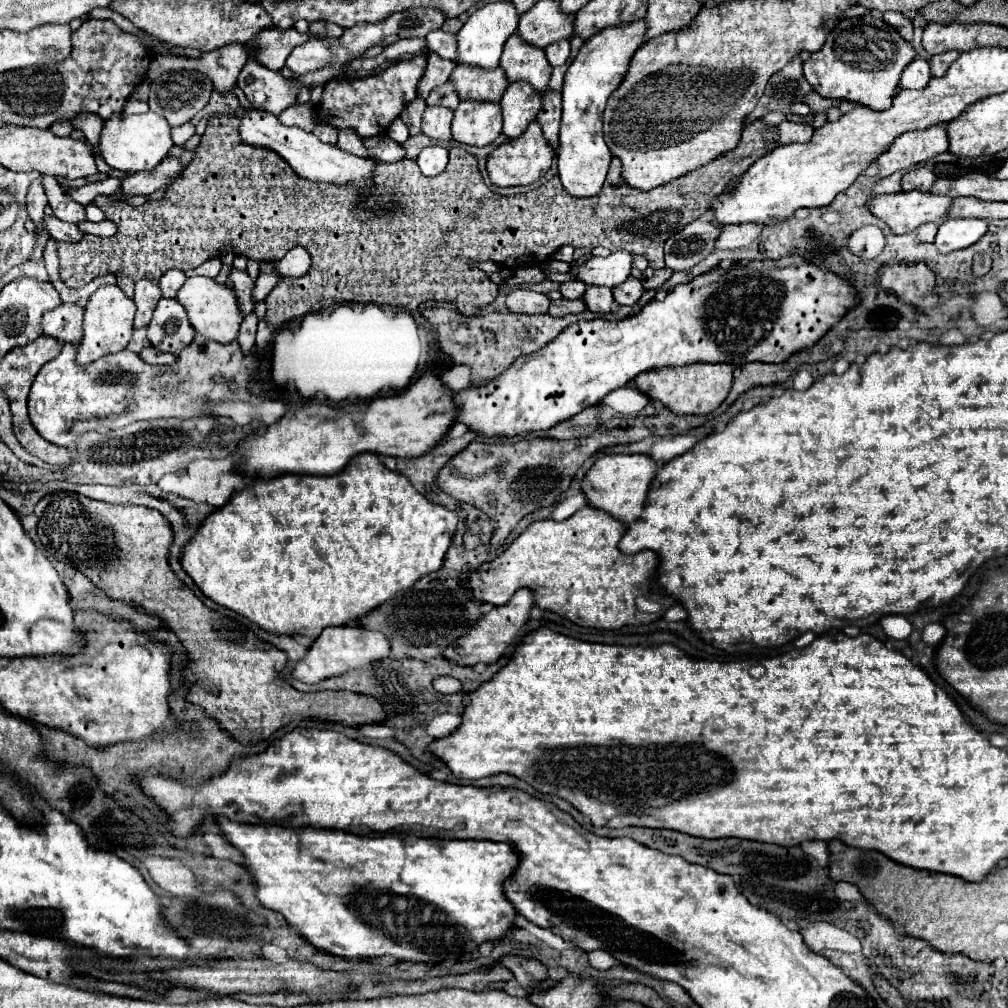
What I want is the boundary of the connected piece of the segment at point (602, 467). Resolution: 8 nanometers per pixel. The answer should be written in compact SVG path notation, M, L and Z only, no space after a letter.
M616 454L616 456L602 456L596 464L588 470L582 490L590 502L590 506L606 510L610 516L622 520L624 524L632 524L640 518L644 510L644 502L648 498L648 488L656 478L660 464L648 454Z

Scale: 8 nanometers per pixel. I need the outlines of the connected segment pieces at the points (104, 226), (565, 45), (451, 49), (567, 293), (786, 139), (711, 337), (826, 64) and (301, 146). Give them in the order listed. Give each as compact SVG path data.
M109 220L99 222L84 221L78 224L78 228L85 234L93 234L102 238L111 237L117 232L117 227Z
M566 38L552 42L544 48L544 52L546 52L546 58L552 66L562 66L562 64L566 64L566 60L570 56L570 42Z
M432 30L426 36L426 44L430 52L436 52L440 58L454 60L456 56L456 36L444 30Z
M568 280L568 282L562 282L560 284L560 292L564 294L564 298L576 300L576 298L582 298L584 296L586 284L582 280Z
M782 122L778 130L780 130L780 144L808 142L814 134L814 128L810 124L796 124L796 122Z
M800 256L756 260L750 262L748 268L718 268L696 276L688 284L676 286L664 300L652 300L638 314L624 320L578 320L572 328L564 328L556 340L540 348L540 352L532 352L532 356L520 356L520 360L514 360L500 376L482 386L468 386L456 392L454 404L458 412L454 422L462 422L468 430L486 438L522 436L526 432L548 430L558 422L572 418L648 370L686 366L692 362L734 362L736 366L746 362L784 362L794 352L814 346L848 312L848 308L852 308L852 296L852 288L840 276L820 270Z
M844 18L828 34L822 50L804 62L804 78L820 96L858 102L872 110L886 110L898 92L904 66L912 62L914 56L914 48L882 18Z
M246 110L246 114L240 120L240 138L254 146L254 148L266 148L282 156L290 168L296 170L298 176L308 178L312 182L328 182L328 184L358 184L364 190L372 182L372 168L374 162L368 158L360 158L354 154L348 154L340 150L338 146L322 142L318 136L312 132L304 132L302 128L296 126L286 126L274 116L272 112L266 110Z

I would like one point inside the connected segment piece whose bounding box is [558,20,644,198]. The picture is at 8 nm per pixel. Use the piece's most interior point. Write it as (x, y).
(583, 158)

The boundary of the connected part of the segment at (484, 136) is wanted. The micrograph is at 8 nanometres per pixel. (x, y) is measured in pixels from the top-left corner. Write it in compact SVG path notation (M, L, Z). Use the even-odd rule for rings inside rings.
M460 102L454 110L452 138L470 146L488 146L502 132L500 104L494 102Z

